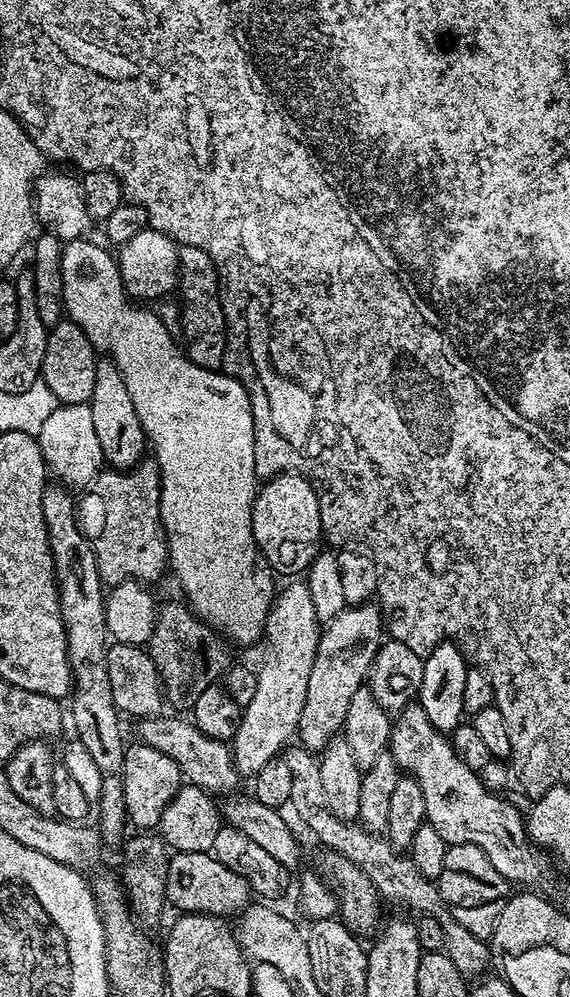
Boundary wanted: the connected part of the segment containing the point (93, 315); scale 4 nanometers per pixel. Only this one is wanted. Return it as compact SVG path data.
M88 238L67 241L63 245L60 261L62 262L62 282L64 283L64 311L67 319L72 320L83 330L86 338L90 338L97 353L106 354L107 359L118 366L122 378L126 382L126 391L134 402L134 410L138 410L138 422L142 422L147 443L150 445L151 455L160 468L160 521L164 527L164 537L168 539L168 563L170 572L176 575L180 588L184 591L183 599L189 608L204 621L205 624L219 630L229 641L236 644L260 644L264 634L264 621L268 619L268 612L272 609L272 601L278 591L277 585L272 585L274 573L267 566L256 568L258 564L258 549L256 538L252 533L252 504L256 500L258 491L258 477L254 470L254 418L252 417L252 403L246 394L243 384L234 377L220 370L199 368L193 360L189 360L183 351L176 349L172 336L168 333L169 325L160 318L155 311L147 312L147 307L137 306L124 291L124 283L120 277L120 268L116 264L116 257L107 247L99 248L91 244Z

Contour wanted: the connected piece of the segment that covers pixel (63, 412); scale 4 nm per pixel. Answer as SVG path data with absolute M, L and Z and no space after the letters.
M91 403L60 404L46 418L46 423L38 433L44 467L52 472L57 481L69 490L87 489L88 485L100 475L105 467L102 446L98 442L98 433L94 431L94 414Z

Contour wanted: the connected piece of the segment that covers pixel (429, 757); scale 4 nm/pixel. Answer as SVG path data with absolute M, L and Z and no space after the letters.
M411 702L403 709L392 725L391 738L389 740L389 752L400 771L415 778L422 789L422 798L426 798L426 820L442 834L442 838L449 844L473 844L490 858L494 870L502 874L513 885L536 886L532 884L544 884L552 876L553 861L542 848L537 848L528 839L528 829L525 817L508 800L503 800L503 795L487 789L474 769L466 766L458 758L456 751L452 749L451 739L445 733L436 731L430 726L430 718L426 718L426 712L422 710L418 702Z

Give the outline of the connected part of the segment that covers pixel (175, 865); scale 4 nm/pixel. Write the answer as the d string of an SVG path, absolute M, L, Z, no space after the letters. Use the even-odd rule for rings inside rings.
M177 852L169 855L164 894L167 903L171 907L173 904L180 914L232 918L250 904L246 878L242 878L242 874L234 874L230 866L218 862L211 852Z

